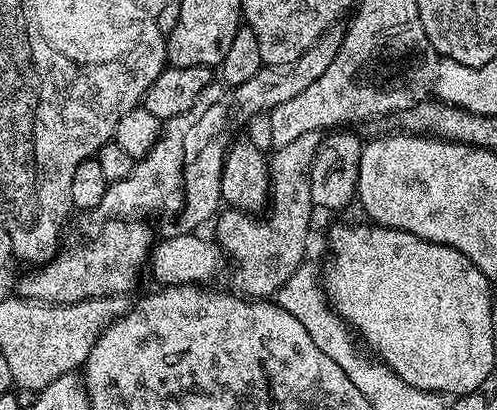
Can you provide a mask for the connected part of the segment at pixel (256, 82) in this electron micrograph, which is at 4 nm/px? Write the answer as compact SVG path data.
M341 28L327 29L311 49L296 59L296 63L283 69L264 67L252 75L252 79L233 87L222 83L210 84L187 113L168 122L152 151L148 151L146 157L135 160L134 170L128 179L107 184L104 199L96 210L97 216L102 216L102 219L146 219L149 213L158 213L162 208L178 209L172 227L174 233L201 230L201 225L210 216L211 220L223 204L220 179L226 150L253 117L269 113L280 107L280 103L288 103L288 99L316 83L316 79L328 71L332 59L336 59L342 34Z

